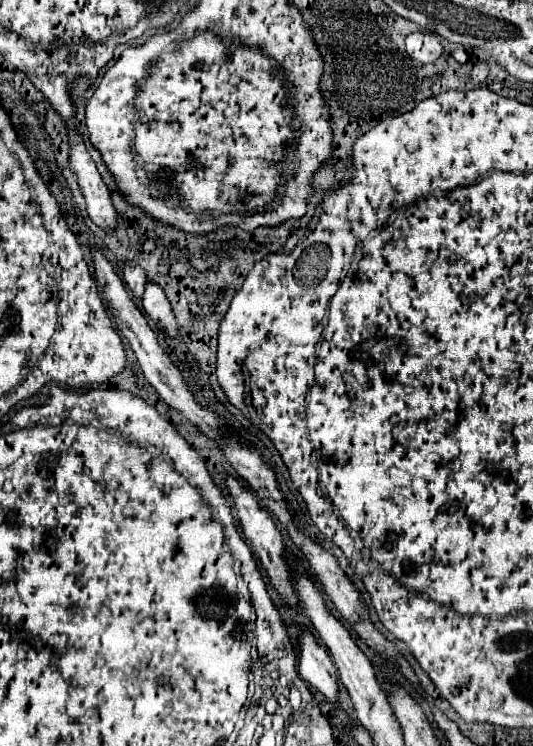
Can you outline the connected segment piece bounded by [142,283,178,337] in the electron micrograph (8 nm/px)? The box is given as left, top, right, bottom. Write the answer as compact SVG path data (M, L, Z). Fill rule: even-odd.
M158 283L146 285L146 291L142 295L142 307L144 307L146 315L156 323L158 329L162 329L170 337L178 335L178 325L176 325L170 301L168 301L166 293L162 291L162 287L158 287Z

